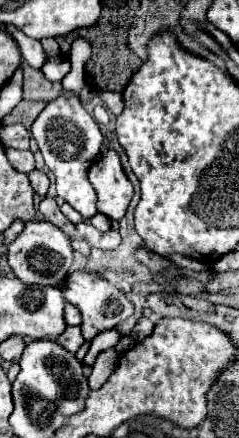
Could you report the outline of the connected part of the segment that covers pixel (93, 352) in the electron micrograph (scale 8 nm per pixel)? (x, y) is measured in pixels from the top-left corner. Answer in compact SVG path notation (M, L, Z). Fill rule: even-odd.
M106 330L106 332L98 334L98 336L90 342L90 348L88 348L86 356L84 356L84 364L92 366L94 360L98 358L98 354L104 352L104 350L110 350L112 346L116 346L118 340L120 340L120 334L118 334L116 330Z

